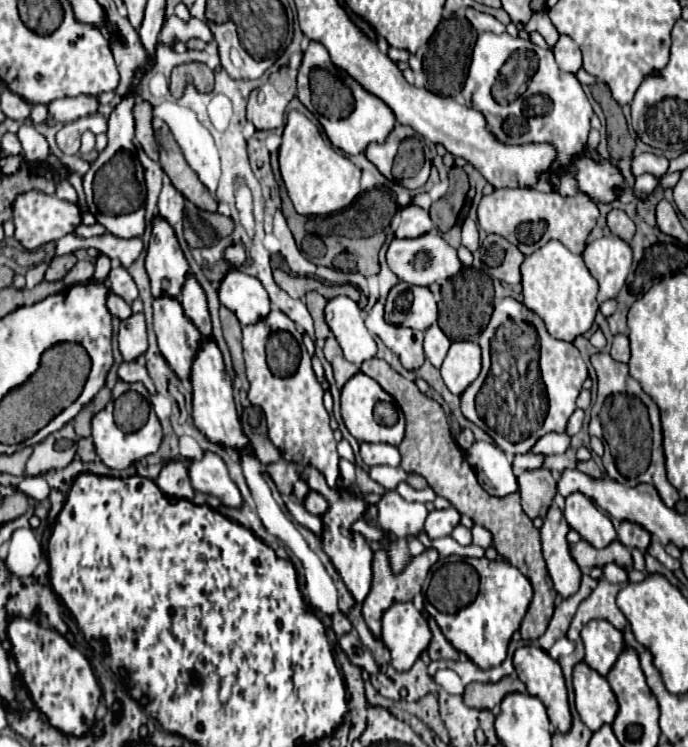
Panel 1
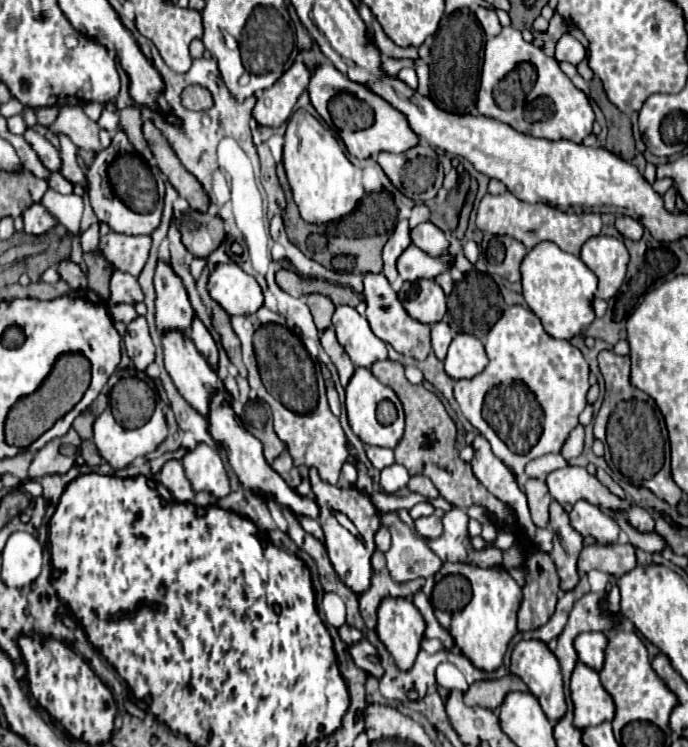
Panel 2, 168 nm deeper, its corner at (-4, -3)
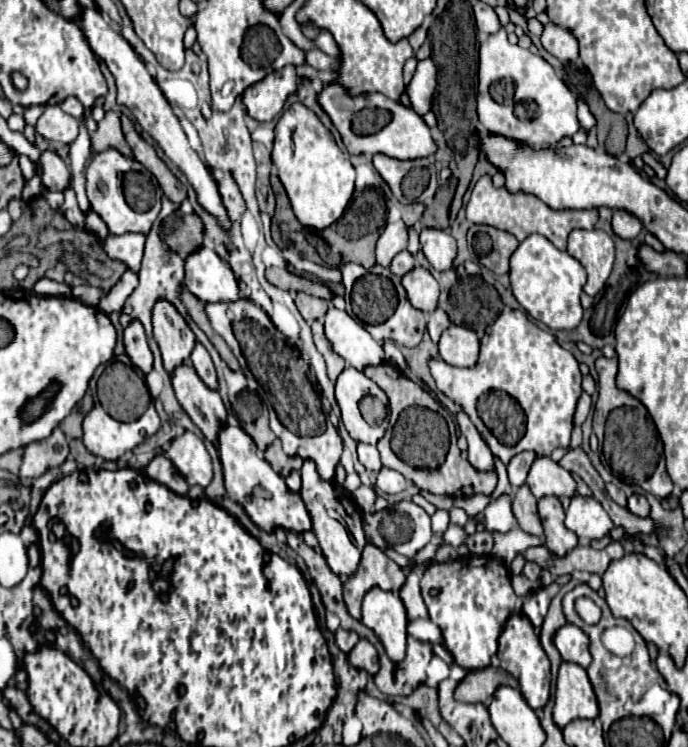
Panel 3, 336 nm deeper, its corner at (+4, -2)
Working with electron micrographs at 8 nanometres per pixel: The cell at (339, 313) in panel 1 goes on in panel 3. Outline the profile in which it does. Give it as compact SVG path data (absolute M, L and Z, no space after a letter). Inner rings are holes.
M333 305L325 315L325 335L335 353L359 371L369 365L381 365L385 359L381 345L347 311Z

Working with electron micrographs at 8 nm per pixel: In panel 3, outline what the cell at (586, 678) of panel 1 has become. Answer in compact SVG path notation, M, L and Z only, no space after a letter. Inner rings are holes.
M563 661L555 683L553 721L563 729L573 719L595 719L599 705L583 667Z

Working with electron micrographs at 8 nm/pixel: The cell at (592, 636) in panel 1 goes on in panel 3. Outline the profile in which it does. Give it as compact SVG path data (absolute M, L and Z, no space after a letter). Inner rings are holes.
M571 623L563 625L561 629L557 629L557 633L553 637L553 643L559 649L563 661L577 663L583 669L589 667L589 663L591 663L589 639L587 639L587 635L579 627L575 627Z

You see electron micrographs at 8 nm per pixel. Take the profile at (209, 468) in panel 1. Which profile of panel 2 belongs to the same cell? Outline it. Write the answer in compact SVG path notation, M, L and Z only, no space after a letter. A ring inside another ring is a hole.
M199 444L183 456L185 474L195 492L211 492L215 498L225 498L231 492L229 478L217 450Z

